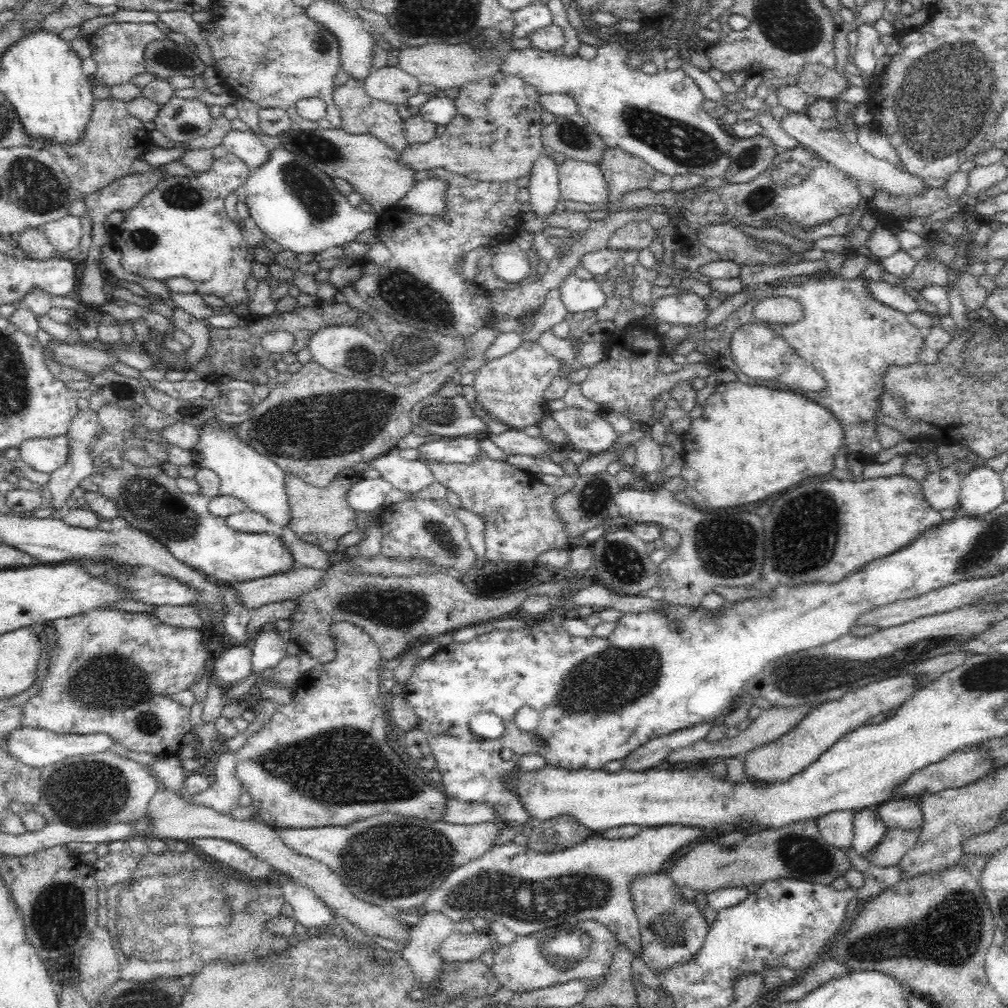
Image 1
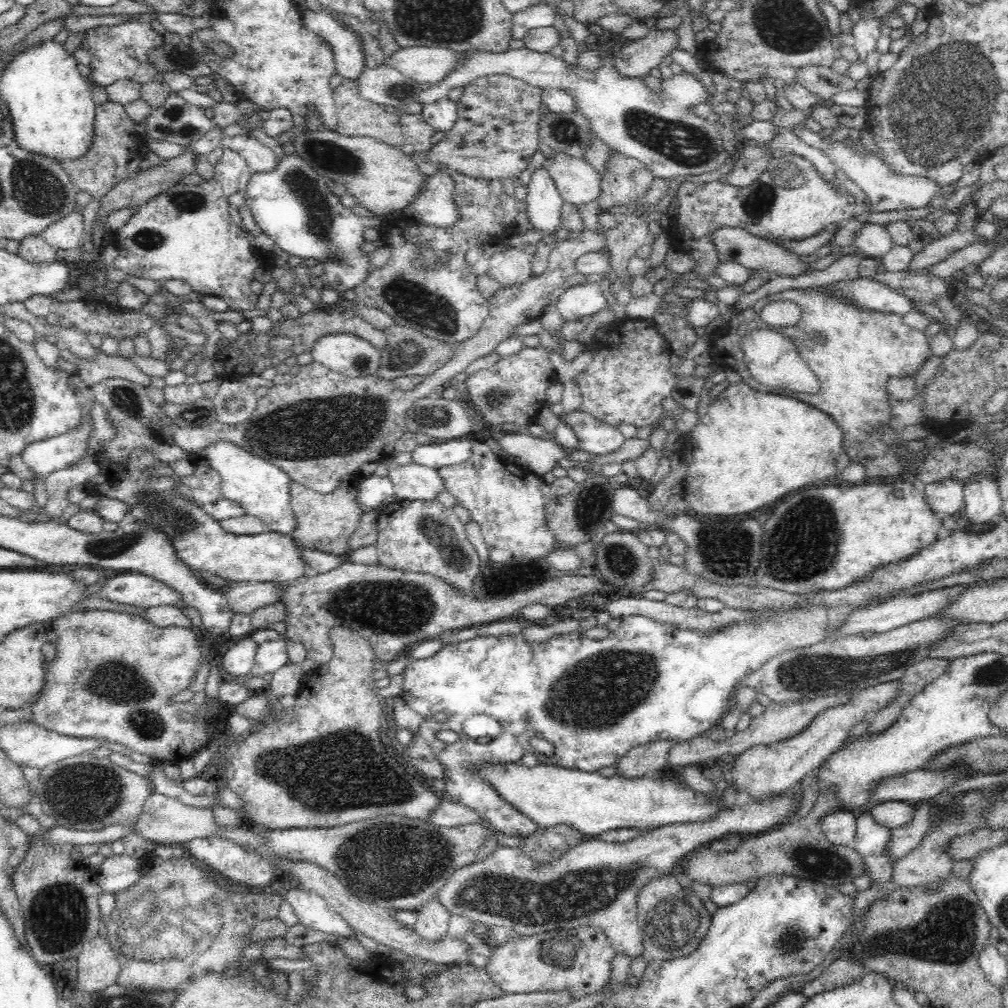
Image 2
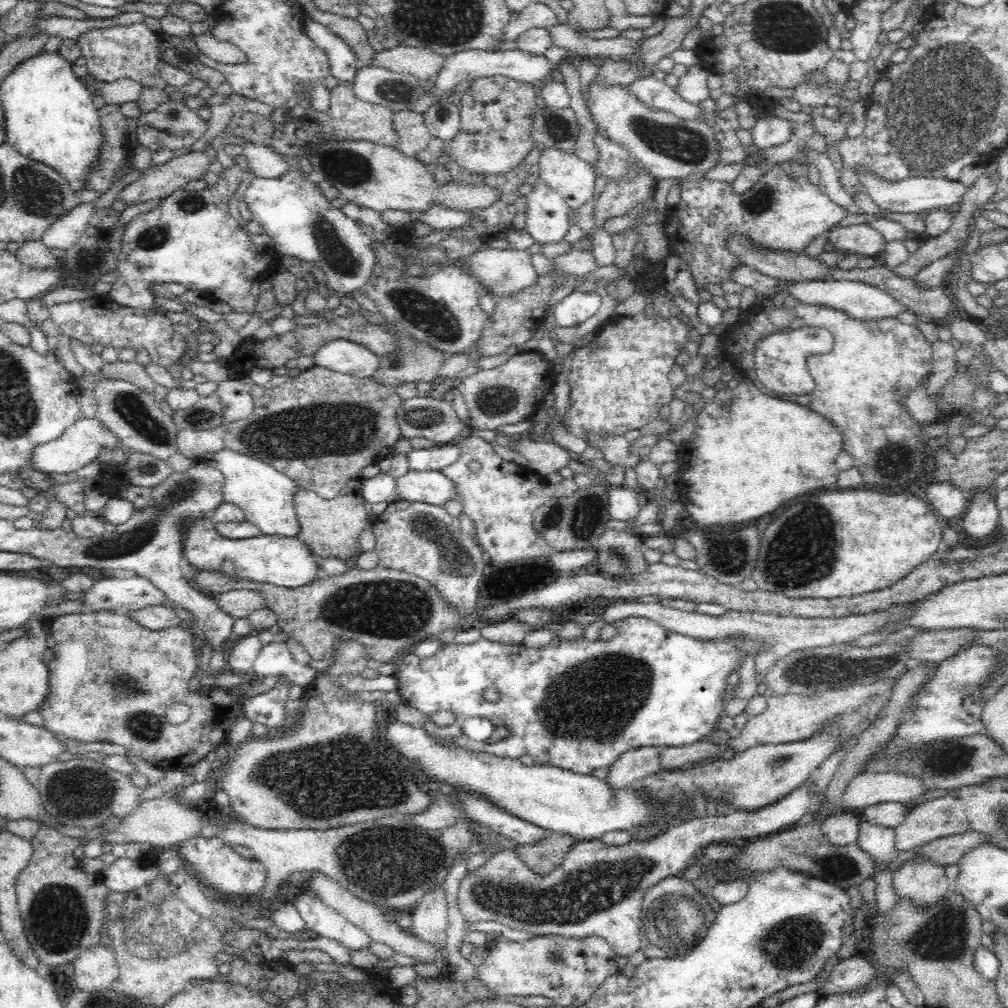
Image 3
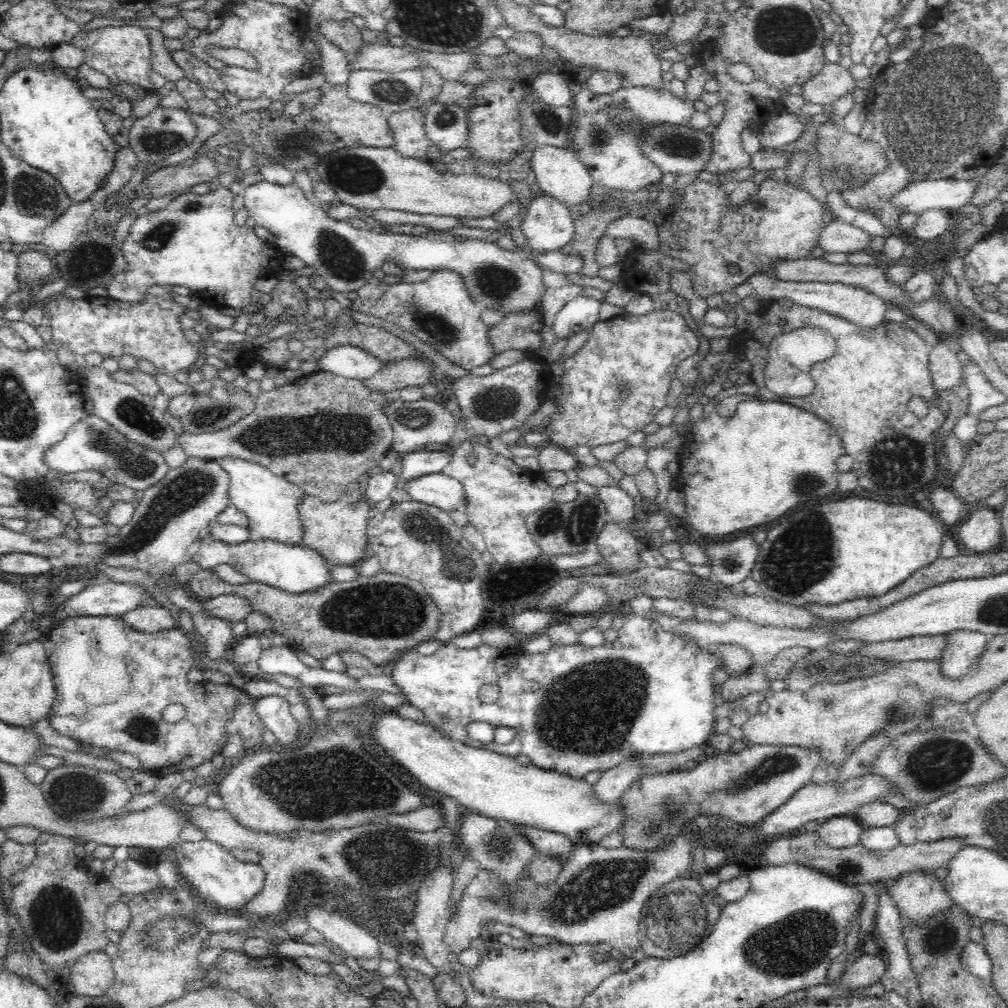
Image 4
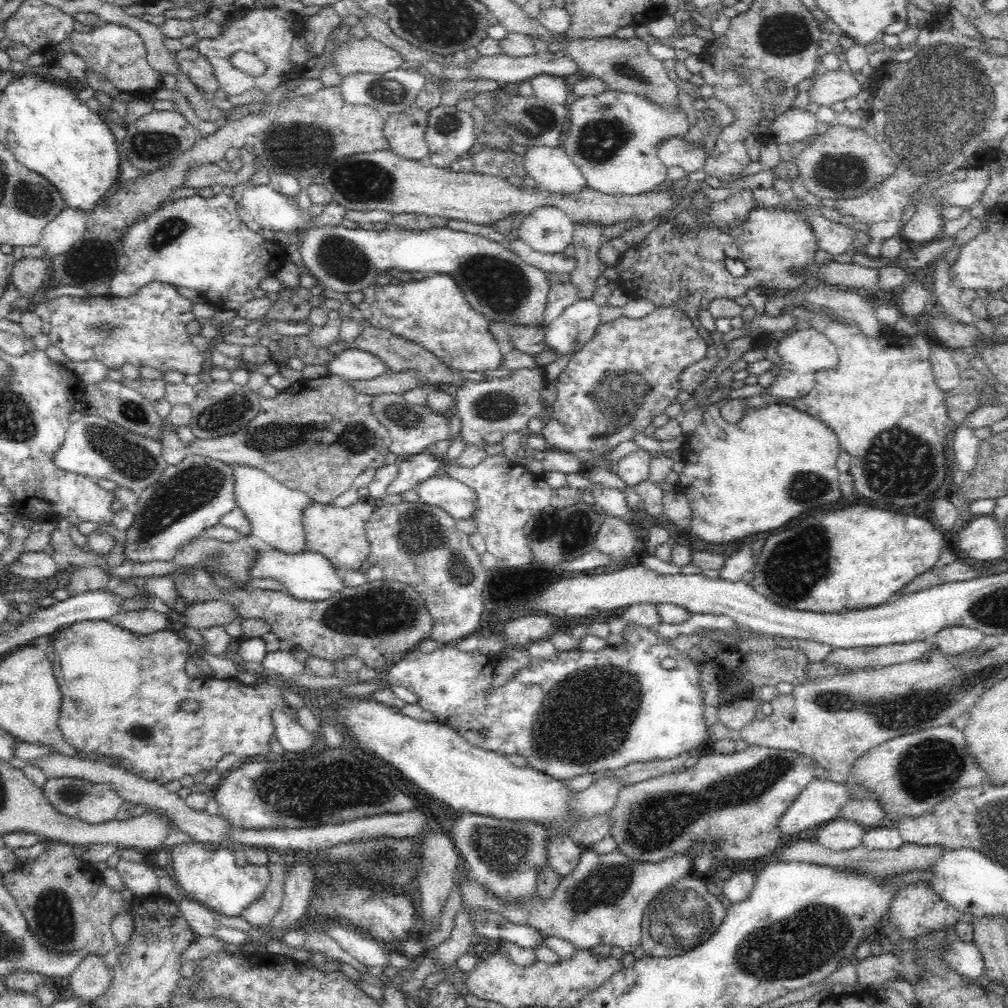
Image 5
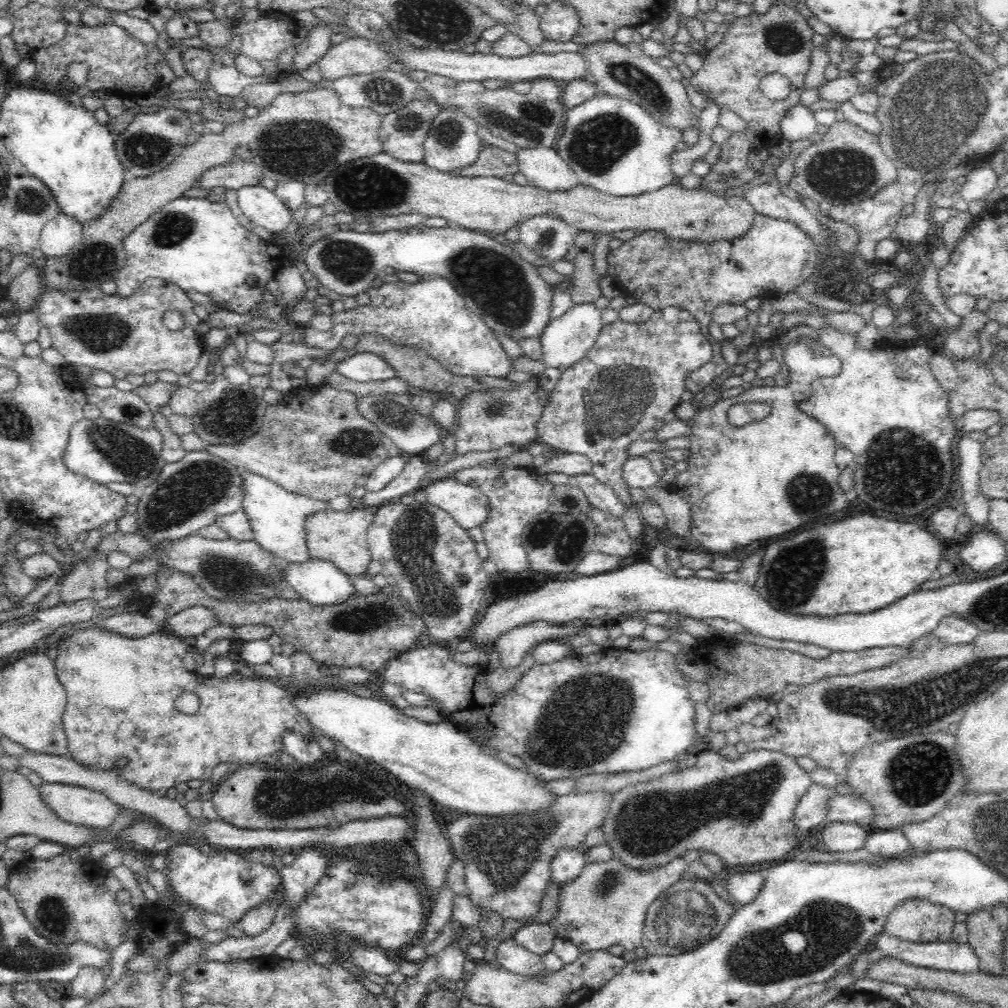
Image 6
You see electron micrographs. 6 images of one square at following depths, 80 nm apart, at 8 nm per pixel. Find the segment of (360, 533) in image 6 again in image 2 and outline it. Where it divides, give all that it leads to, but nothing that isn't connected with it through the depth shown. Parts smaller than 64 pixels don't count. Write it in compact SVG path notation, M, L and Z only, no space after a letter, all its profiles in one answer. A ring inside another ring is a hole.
M351 474L343 479L333 492L328 494L315 492L291 480L289 483L289 503L294 517L296 517L296 526L294 526L294 530L290 532L290 535L306 548L324 551L328 554L334 554L334 556L348 554L350 552L348 538L356 530L361 515L366 511L354 501L360 479L361 477L358 475Z

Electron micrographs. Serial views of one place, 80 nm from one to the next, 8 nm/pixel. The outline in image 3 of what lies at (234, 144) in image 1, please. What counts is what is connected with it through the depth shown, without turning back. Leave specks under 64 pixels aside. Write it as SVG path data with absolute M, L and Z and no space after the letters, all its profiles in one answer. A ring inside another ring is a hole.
M246 141L242 146L242 154L246 157L248 169L254 176L262 178L278 178L288 172L288 164L274 151L264 144Z

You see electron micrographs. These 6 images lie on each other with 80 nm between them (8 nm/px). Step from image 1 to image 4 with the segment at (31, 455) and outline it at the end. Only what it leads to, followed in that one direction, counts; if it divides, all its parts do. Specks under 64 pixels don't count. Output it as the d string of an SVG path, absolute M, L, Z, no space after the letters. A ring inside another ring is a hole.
M87 415L75 422L56 444L48 446L44 450L44 463L49 470L58 473L96 471L111 483L122 484L140 491L156 485L171 470L160 451L132 443L130 439L121 435L116 427L95 415Z

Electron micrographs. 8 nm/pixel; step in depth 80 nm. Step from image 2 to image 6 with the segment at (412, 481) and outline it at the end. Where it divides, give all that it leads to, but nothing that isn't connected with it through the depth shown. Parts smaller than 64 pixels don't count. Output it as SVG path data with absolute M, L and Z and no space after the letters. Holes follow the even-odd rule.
M452 475L426 482L420 490L426 502L445 510L462 528L480 526L488 516L488 499L482 492L457 482Z

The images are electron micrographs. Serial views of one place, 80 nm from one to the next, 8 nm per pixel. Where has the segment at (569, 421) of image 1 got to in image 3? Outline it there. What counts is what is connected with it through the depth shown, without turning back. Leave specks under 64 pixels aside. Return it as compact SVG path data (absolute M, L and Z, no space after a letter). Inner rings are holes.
M586 430L586 443L602 452L608 462L622 468L636 467L641 458L630 454L630 442L622 434L596 434Z

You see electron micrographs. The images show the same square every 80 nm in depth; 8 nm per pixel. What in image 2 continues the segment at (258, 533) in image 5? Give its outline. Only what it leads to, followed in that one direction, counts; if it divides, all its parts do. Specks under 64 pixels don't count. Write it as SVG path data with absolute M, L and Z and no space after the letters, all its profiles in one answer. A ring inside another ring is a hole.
M227 440L212 442L190 453L188 459L192 464L210 466L216 470L222 480L222 496L238 502L245 509L246 514L260 518L270 531L290 535L294 530L296 517L289 503L291 479L278 466Z

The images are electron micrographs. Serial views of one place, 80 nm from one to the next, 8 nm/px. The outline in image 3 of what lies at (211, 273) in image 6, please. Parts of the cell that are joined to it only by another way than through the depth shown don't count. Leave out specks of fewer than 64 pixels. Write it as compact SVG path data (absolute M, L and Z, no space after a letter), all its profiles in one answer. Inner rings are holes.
M232 156L233 164L222 167L215 184L208 185L202 190L187 189L174 190L172 194L164 196L159 204L147 212L138 214L123 228L122 249L116 258L116 270L119 277L112 283L110 298L120 306L135 309L152 308L154 295L150 291L150 283L177 282L188 290L208 292L213 300L221 300L229 304L240 314L251 313L256 306L257 296L252 295L250 287L262 275L271 273L279 268L280 254L275 247L257 248L242 231L237 221L228 211L228 201L232 199L240 184L251 180L254 174L248 169L246 157Z

